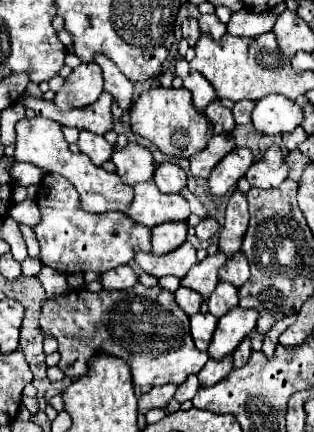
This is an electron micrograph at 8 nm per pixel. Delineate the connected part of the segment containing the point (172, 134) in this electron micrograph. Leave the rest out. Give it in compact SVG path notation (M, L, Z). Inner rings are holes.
M158 86L148 92L142 92L128 112L130 112L130 124L134 134L148 138L152 144L156 144L158 150L162 150L168 156L190 158L194 152L204 150L208 140L212 138L212 126L206 114L196 110L196 106L192 104L190 90L186 88Z

